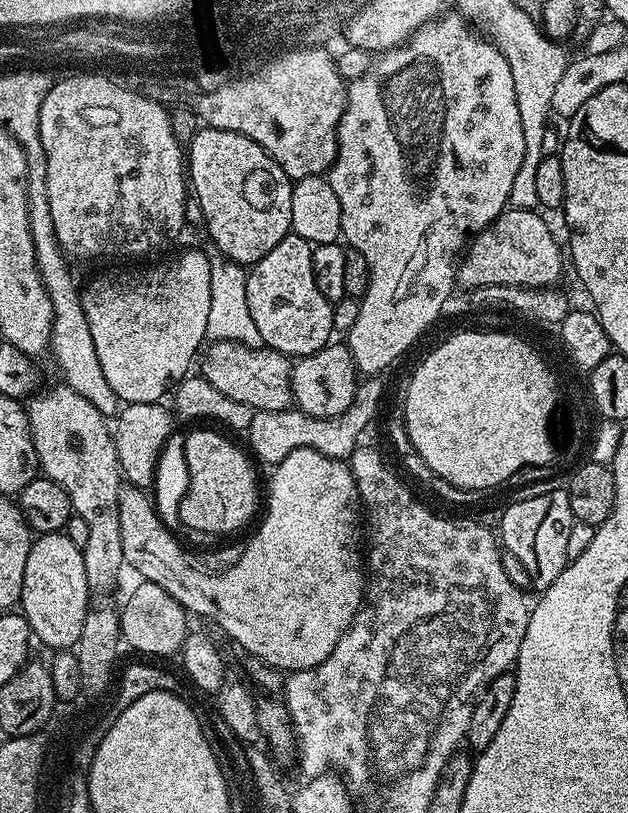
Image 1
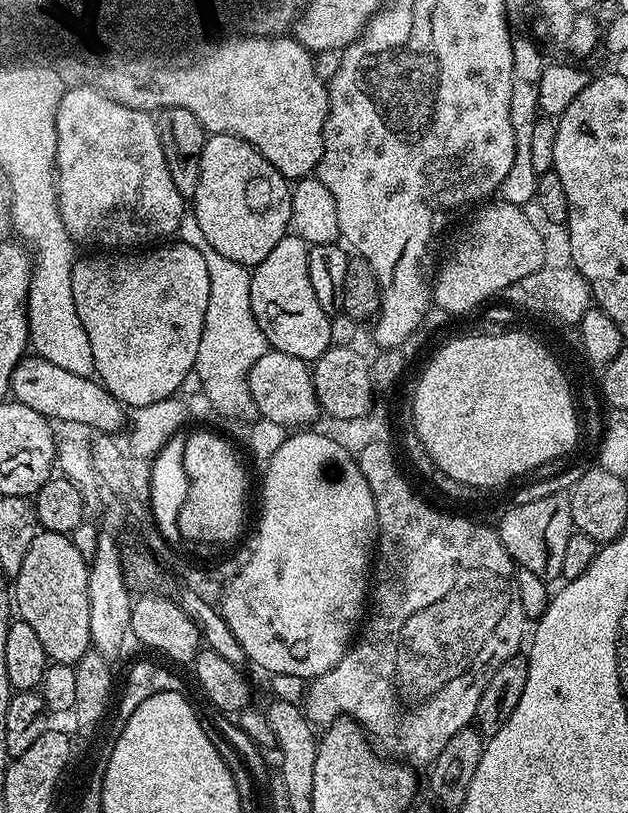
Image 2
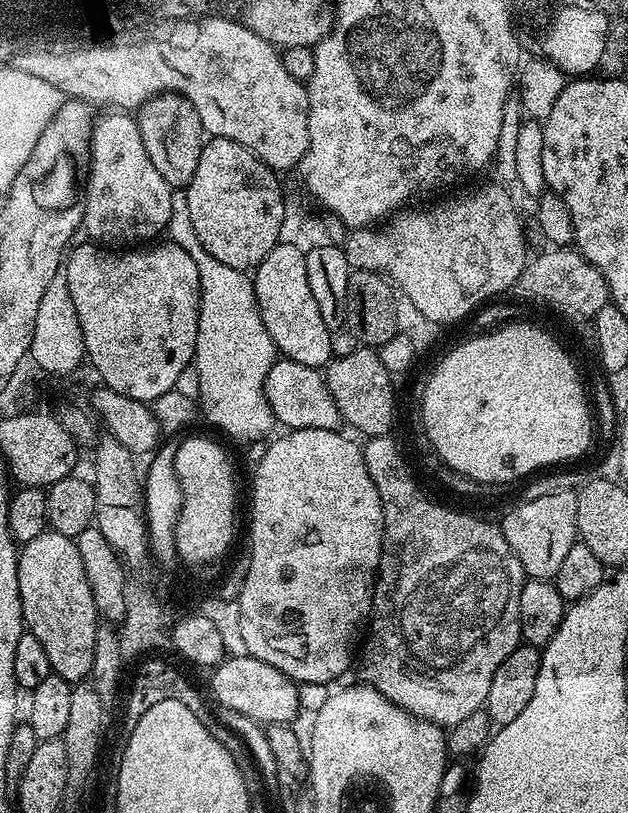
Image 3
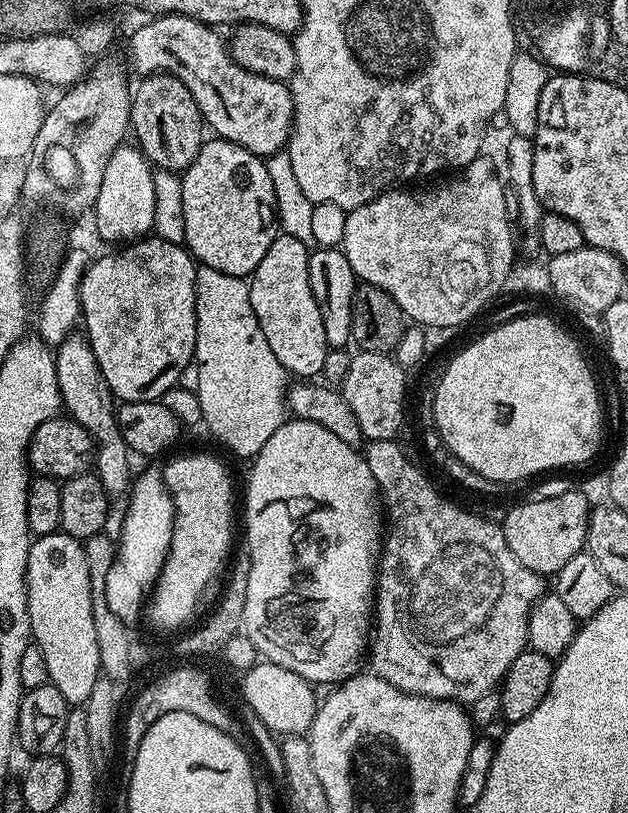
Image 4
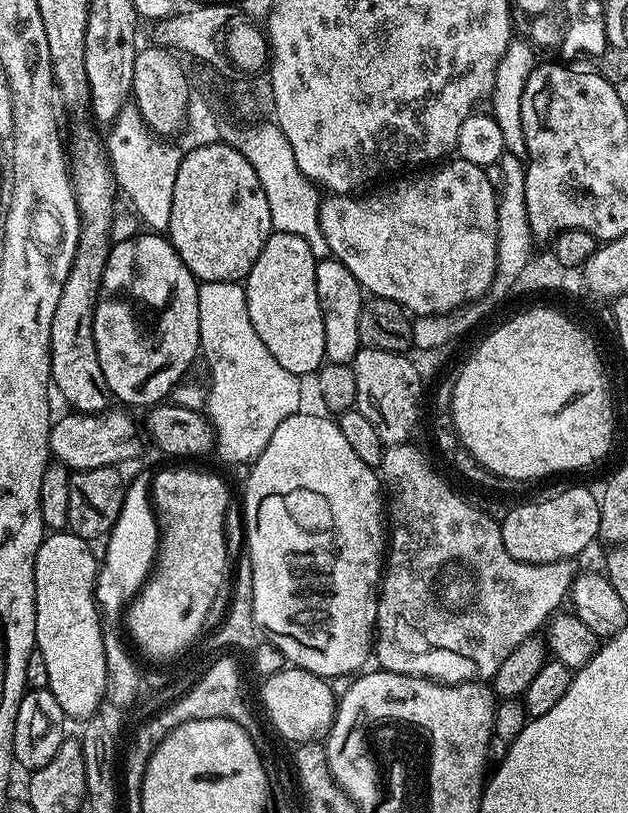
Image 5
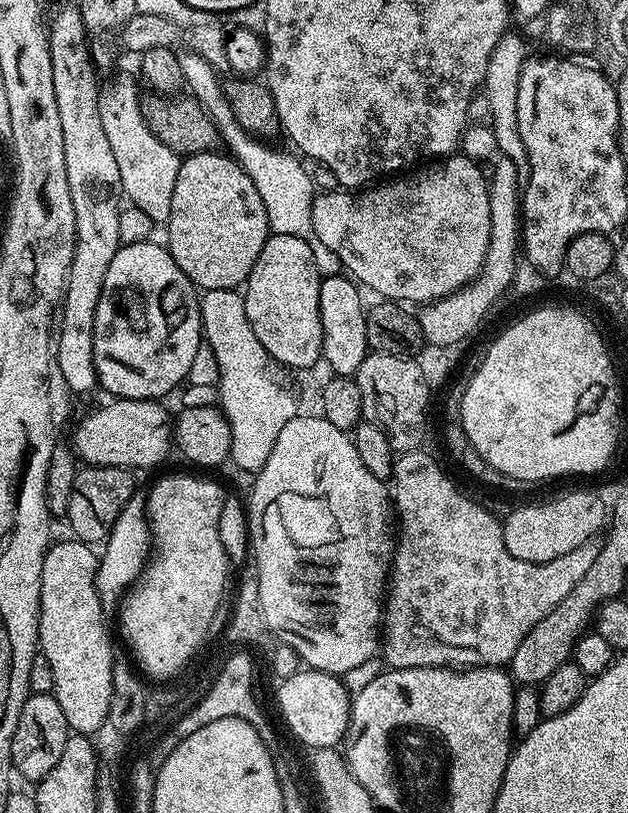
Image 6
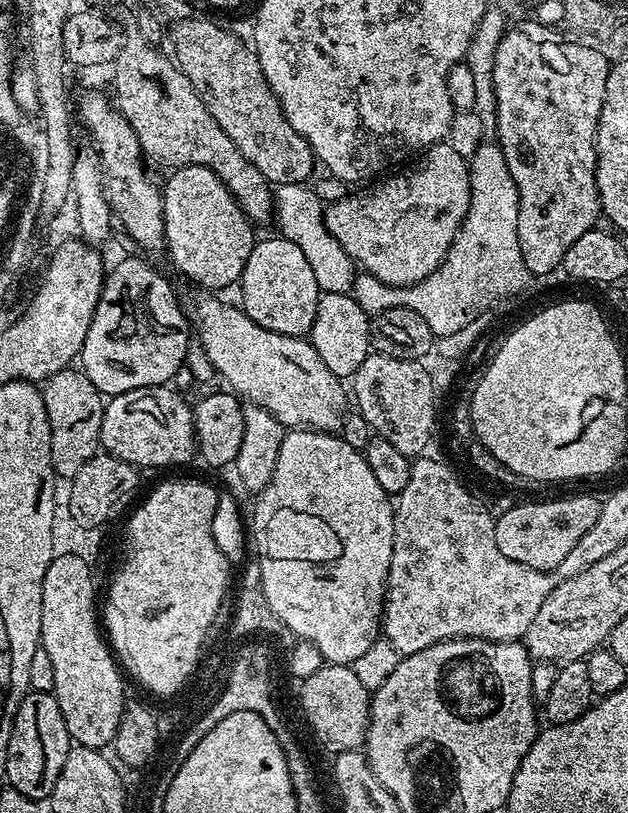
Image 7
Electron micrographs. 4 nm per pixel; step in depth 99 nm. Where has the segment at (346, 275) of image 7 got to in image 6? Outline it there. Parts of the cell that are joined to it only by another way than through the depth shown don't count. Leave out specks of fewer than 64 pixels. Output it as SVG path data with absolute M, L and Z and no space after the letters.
M191 50L179 51L177 55L183 85L189 95L199 101L201 107L207 112L219 131L221 143L225 144L223 147L243 166L257 187L258 194L261 194L271 233L273 235L292 234L294 237L302 238L311 248L315 268L321 277L339 275L342 270L340 259L328 246L323 245L313 232L313 198L316 195L316 189L303 166L296 160L298 158L291 151L288 153L266 145L269 143L245 130L234 117L223 83L208 61Z

